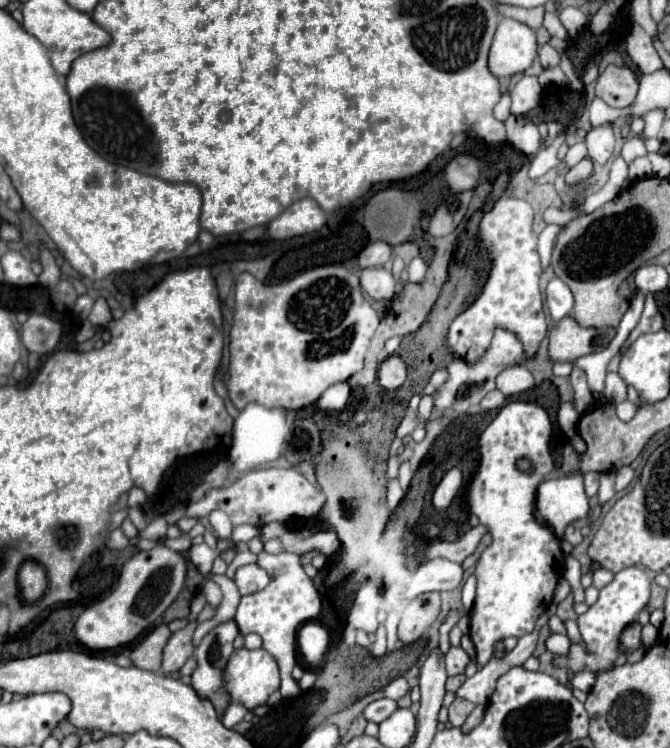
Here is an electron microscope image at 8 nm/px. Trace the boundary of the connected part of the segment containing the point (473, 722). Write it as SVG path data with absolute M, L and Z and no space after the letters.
M475 706L475 710L471 712L471 716L465 720L465 724L461 726L463 732L471 732L481 720L483 720L483 712L485 712L485 706Z

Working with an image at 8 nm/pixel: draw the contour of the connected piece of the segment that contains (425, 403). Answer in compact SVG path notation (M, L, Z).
M429 394L429 396L421 396L421 404L419 404L419 410L417 410L417 416L421 420L427 420L431 410L433 410L433 402L435 402L435 394Z

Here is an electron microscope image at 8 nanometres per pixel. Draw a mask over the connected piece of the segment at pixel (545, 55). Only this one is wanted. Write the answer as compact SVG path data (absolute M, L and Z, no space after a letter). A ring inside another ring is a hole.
M543 44L543 48L539 50L539 58L541 58L543 68L551 68L551 66L557 66L559 64L559 54L549 44Z

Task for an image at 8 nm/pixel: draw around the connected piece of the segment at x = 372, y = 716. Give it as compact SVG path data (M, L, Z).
M381 698L381 700L375 700L375 702L371 702L365 710L363 710L363 714L365 714L365 718L367 720L371 720L371 722L383 722L383 720L387 720L395 710L397 710L399 706L397 706L397 702L395 700L389 700L389 698Z

